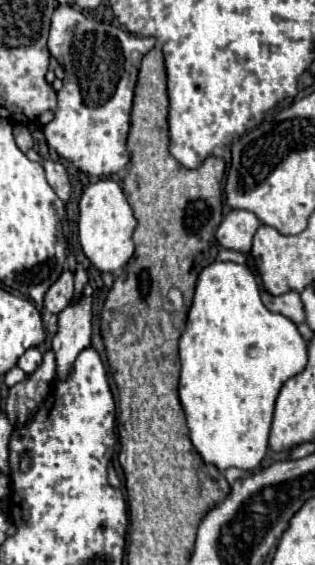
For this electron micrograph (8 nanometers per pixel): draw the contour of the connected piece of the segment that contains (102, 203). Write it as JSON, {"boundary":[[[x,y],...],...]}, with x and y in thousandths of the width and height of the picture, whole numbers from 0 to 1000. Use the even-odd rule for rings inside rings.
{"boundary":[[[346,315],[283,326],[251,358],[251,428],[270,453],[302,474],[327,481],[365,481],[397,474],[422,453],[422,407],[435,389],[384,336],[384,329]]]}

